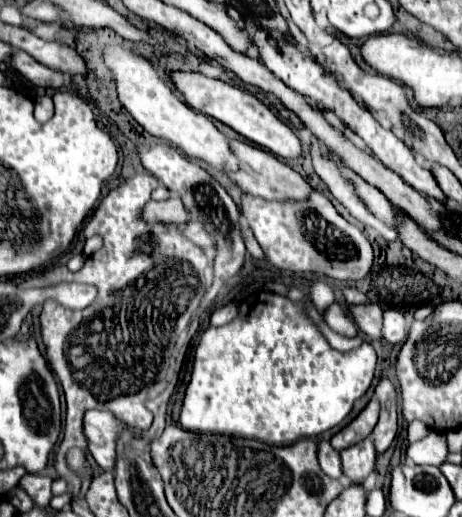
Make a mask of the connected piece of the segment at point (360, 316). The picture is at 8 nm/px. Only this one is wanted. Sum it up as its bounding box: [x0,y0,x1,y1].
[349,304,383,340]

